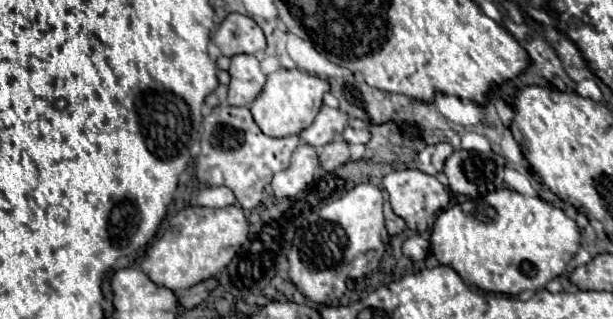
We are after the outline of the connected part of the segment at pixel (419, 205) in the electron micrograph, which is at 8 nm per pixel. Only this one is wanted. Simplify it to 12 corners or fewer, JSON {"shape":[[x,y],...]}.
{"shape":[[393,170],[383,188],[409,230],[451,202],[447,188],[421,170]]}

